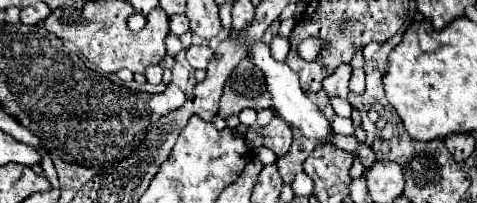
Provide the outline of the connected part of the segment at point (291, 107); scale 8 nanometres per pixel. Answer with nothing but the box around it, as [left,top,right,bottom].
[248,41,334,143]

